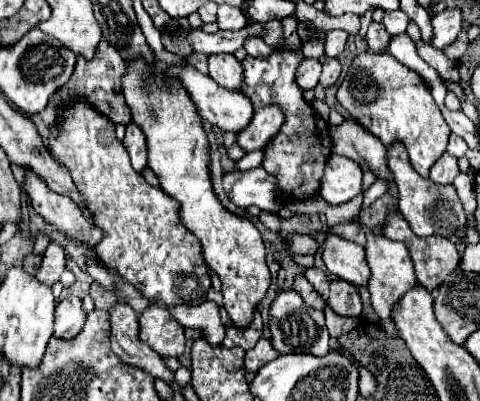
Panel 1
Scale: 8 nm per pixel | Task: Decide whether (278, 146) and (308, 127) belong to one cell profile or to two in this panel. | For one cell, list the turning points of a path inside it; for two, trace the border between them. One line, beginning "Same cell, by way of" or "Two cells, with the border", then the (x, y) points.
Same cell, by way of (298, 147)

